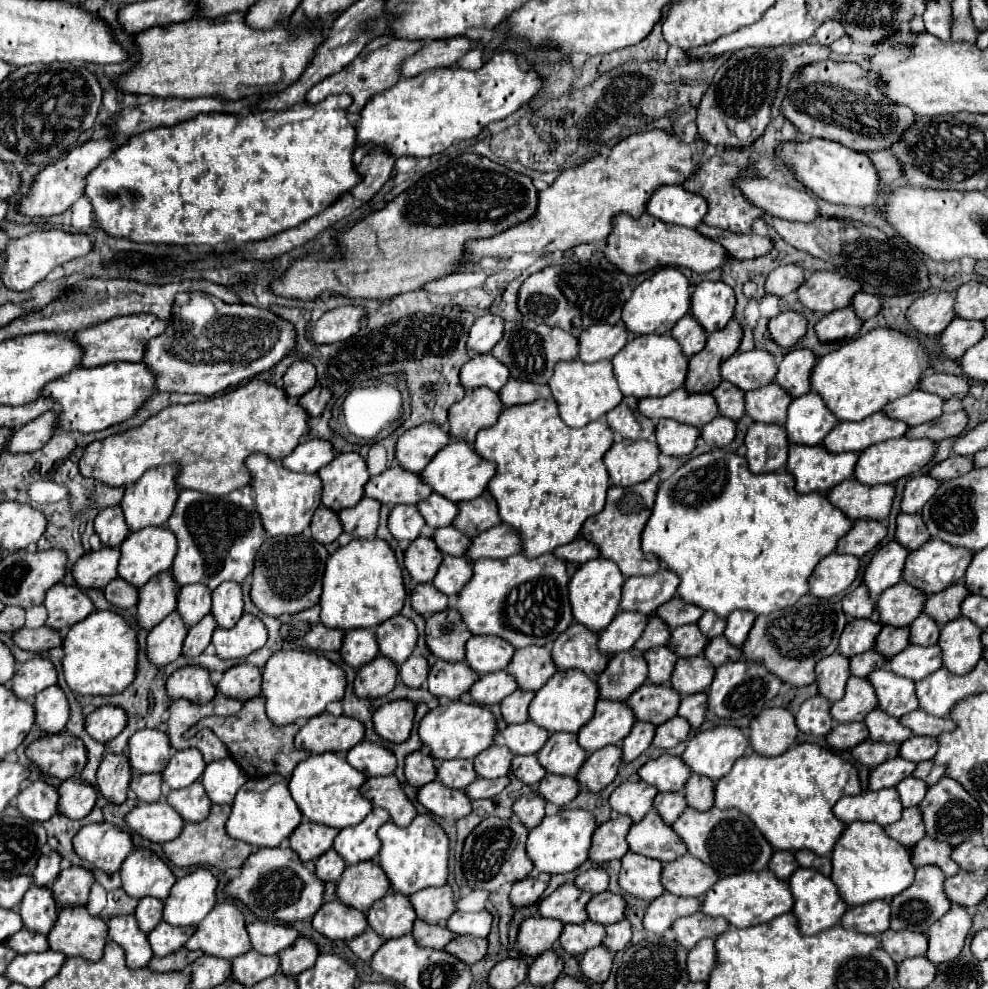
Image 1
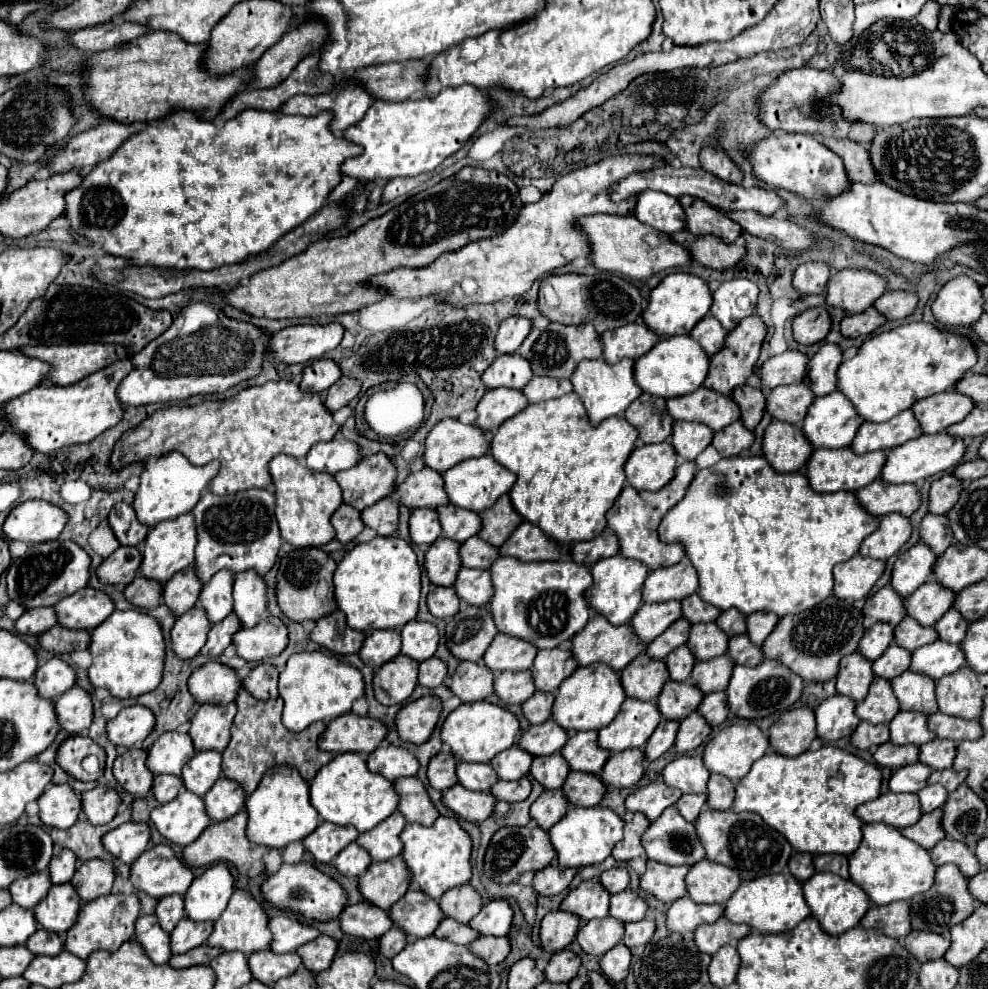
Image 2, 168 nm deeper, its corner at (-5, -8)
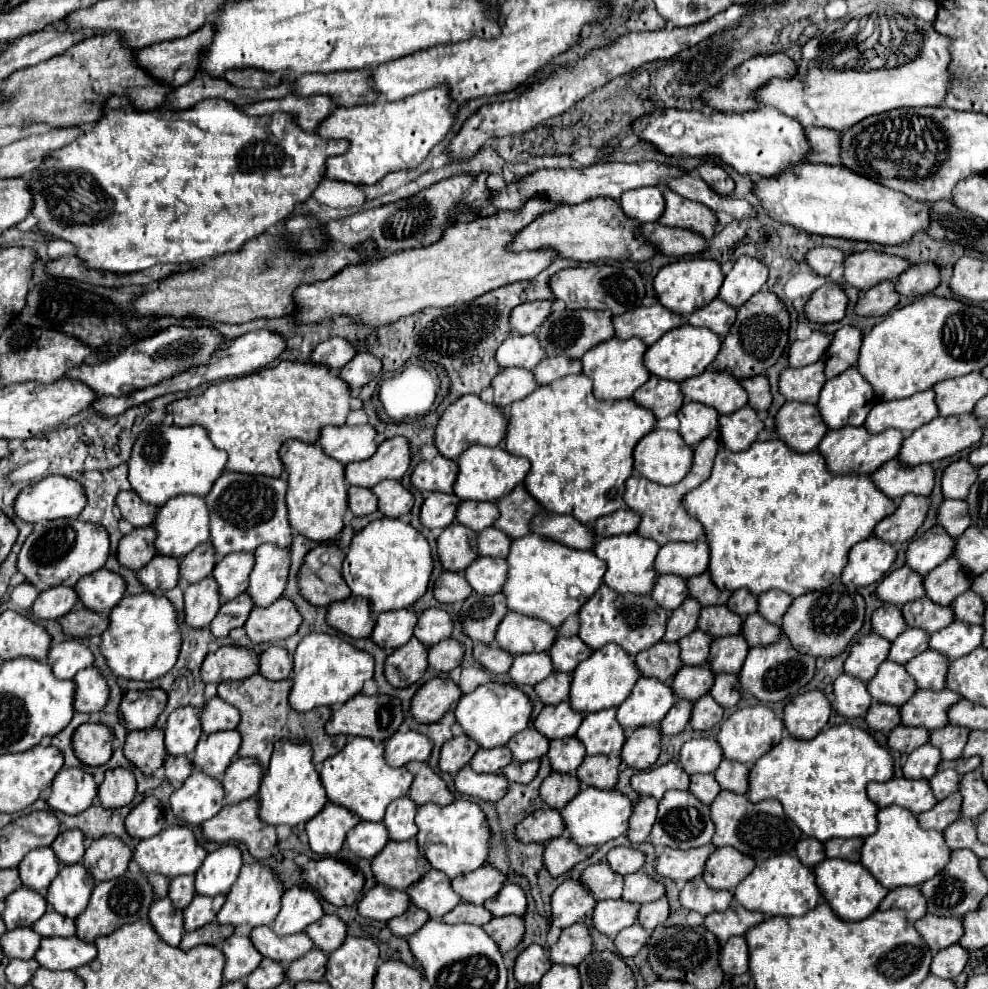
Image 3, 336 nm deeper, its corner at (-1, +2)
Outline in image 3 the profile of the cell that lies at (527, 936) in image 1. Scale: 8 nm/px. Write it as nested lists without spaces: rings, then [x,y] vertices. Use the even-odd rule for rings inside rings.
[[[566,879],[552,895],[552,925],[566,929],[578,921],[584,921],[594,909],[596,901],[586,893],[578,879]]]

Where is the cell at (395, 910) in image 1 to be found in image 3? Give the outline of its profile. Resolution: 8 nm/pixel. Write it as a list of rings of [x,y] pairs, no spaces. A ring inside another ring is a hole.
[[[430,869],[420,881],[412,883],[406,889],[406,895],[410,897],[410,903],[426,911],[430,919],[446,915],[454,905],[460,903],[458,895],[454,895],[450,887],[450,881],[434,869]]]

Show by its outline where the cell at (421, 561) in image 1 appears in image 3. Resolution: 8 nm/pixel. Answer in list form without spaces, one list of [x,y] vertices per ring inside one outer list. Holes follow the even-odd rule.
[[[452,523],[450,527],[442,529],[440,537],[438,537],[438,557],[440,557],[440,565],[446,571],[454,571],[460,573],[468,567],[468,563],[472,559],[476,559],[478,555],[474,555],[474,531]]]

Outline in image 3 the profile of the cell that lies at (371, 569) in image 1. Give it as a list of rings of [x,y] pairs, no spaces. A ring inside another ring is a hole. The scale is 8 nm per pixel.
[[[376,519],[352,537],[346,559],[342,563],[342,577],[354,597],[370,601],[374,615],[384,611],[406,609],[416,603],[428,589],[432,571],[430,547],[410,523],[400,519]]]

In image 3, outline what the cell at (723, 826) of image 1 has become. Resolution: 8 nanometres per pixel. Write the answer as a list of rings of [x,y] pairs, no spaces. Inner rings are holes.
[[[720,791],[718,797],[710,803],[710,819],[714,823],[714,847],[730,845],[754,861],[766,861],[774,855],[794,853],[794,845],[802,839],[802,833],[790,819],[784,815],[782,805],[774,799],[750,803],[746,795],[734,795],[732,791]]]

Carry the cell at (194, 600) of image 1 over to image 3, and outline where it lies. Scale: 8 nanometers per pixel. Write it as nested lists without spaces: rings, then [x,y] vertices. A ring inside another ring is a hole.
[[[230,553],[216,561],[212,577],[218,583],[218,593],[222,601],[230,601],[246,591],[248,575],[252,567],[252,555]]]

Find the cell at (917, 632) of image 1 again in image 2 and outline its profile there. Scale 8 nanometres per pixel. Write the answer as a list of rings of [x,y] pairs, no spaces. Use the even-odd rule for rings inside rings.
[[[950,609],[950,611],[934,625],[934,629],[938,631],[938,635],[940,635],[942,641],[960,643],[962,637],[966,635],[968,625],[970,625],[970,621],[966,621],[966,619],[962,617],[962,613],[958,613],[956,609]]]

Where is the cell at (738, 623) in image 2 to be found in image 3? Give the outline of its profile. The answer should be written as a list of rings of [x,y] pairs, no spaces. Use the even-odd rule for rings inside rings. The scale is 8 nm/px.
[[[734,591],[732,597],[728,599],[726,607],[728,607],[732,613],[736,613],[736,615],[740,615],[740,617],[744,619],[746,615],[756,613],[756,609],[758,609],[758,605],[756,605],[756,595],[750,595],[750,591]]]

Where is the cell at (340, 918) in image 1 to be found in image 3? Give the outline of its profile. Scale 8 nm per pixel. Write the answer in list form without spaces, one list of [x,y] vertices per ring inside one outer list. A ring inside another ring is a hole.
[[[376,885],[370,891],[366,891],[358,901],[358,915],[374,921],[390,921],[392,917],[402,915],[408,909],[410,901],[406,899],[406,893],[402,891],[390,891],[388,887]]]

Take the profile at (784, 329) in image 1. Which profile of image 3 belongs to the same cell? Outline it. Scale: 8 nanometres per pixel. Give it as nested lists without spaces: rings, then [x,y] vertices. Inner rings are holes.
[[[826,283],[812,293],[808,303],[804,305],[804,315],[808,321],[826,325],[840,321],[844,317],[848,305],[848,297],[838,283]]]

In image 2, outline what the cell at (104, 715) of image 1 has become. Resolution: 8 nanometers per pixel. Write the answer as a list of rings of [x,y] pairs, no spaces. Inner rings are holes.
[[[142,705],[126,707],[116,719],[108,721],[108,737],[118,747],[140,745],[154,729],[154,713]]]

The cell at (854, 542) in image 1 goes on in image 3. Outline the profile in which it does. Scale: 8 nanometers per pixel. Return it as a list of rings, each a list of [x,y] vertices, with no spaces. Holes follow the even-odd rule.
[[[906,495],[900,499],[896,511],[888,517],[884,517],[876,529],[874,529],[874,537],[890,543],[890,545],[898,545],[908,541],[916,529],[922,525],[924,517],[928,511],[928,497],[918,497],[918,495]]]

